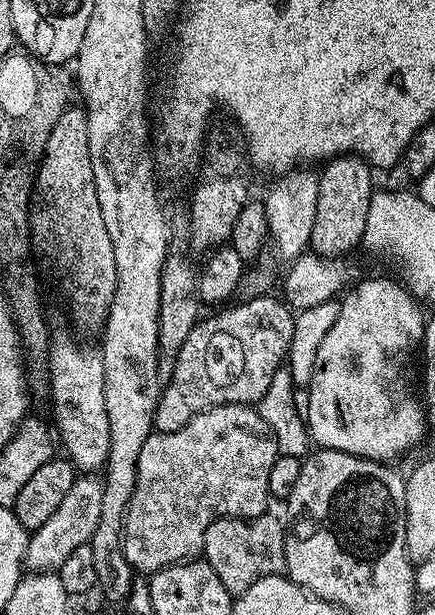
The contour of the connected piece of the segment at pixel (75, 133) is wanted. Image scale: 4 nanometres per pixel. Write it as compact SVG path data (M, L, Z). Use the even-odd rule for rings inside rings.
M69 108L58 116L58 124L50 128L44 155L38 159L40 176L35 177L40 188L40 208L31 215L33 239L50 254L56 266L64 270L64 282L68 285L68 298L72 301L72 318L82 329L99 331L108 319L108 309L116 287L114 244L110 244L110 232L102 220L102 208L98 208L98 192L94 192L94 168L90 164L90 136L88 116L83 109Z

